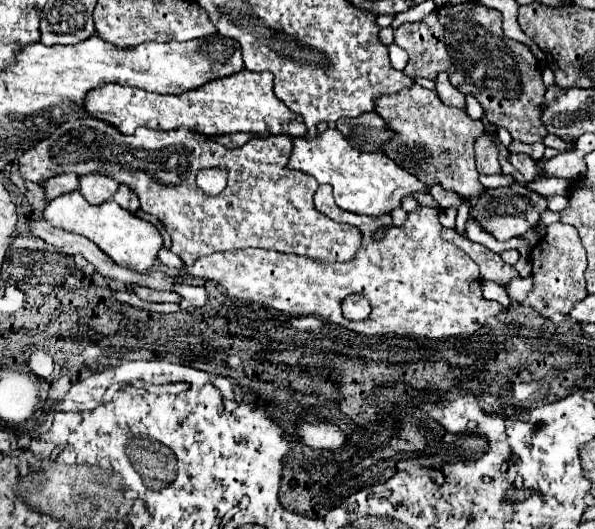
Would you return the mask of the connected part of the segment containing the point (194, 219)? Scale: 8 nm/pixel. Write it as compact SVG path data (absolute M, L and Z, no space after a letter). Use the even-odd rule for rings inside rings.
M85 115L77 121L63 123L59 131L39 141L39 145L27 149L19 157L19 171L25 179L33 183L41 183L49 177L63 175L63 173L75 173L79 177L89 173L101 173L101 175L113 177L117 183L125 183L131 191L137 193L141 201L141 211L157 217L165 225L173 241L171 251L179 255L185 265L191 265L195 263L197 257L211 255L215 251L233 251L243 247L277 249L283 253L305 255L327 263L351 261L355 253L361 249L363 235L357 227L347 223L337 223L315 209L313 195L319 187L317 179L287 167L291 157L291 139L293 137L289 135L271 135L267 139L255 137L255 139L249 139L239 149L227 149L191 129L173 129L173 131L159 133L143 127L143 129L137 129L133 135L123 135L111 123ZM209 167L221 167L229 175L227 187L217 197L209 197L207 193L201 193L201 189L195 183L197 171L209 169Z

